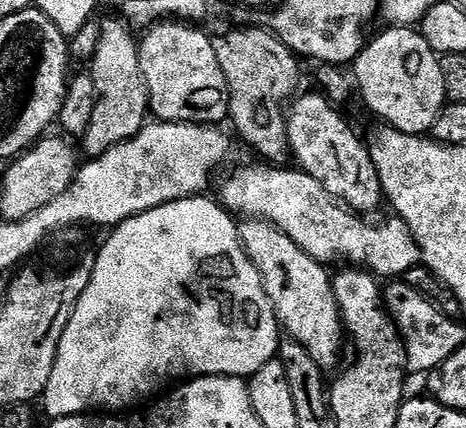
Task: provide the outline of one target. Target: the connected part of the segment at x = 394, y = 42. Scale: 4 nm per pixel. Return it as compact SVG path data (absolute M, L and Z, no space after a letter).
M391 27L380 37L372 36L359 52L359 57L353 62L353 81L357 93L363 96L363 101L380 117L384 126L396 129L402 133L427 135L435 128L435 120L443 106L448 104L445 95L445 79L441 75L440 54L434 53L425 43L422 32L411 27Z

